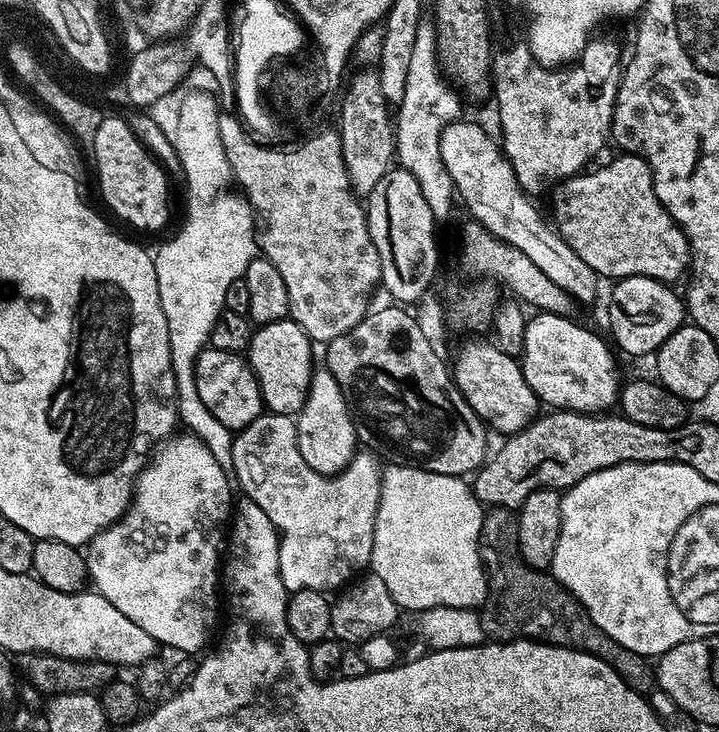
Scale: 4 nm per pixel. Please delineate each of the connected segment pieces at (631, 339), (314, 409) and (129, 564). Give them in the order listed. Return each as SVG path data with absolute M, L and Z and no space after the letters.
M627 276L624 280L617 280L611 285L612 297L608 300L606 311L608 314L607 327L612 328L612 336L616 339L615 347L629 352L632 356L655 354L678 330L686 320L686 304L672 293L673 289L663 280L654 276Z
M320 366L313 371L306 400L294 419L298 450L310 470L318 470L323 476L334 476L356 455L358 441L354 412L342 394L342 386L334 382L334 374L330 374L327 367Z
M191 434L180 435L173 435L151 453L148 463L140 469L140 474L136 477L132 503L129 504L124 517L115 520L109 528L104 528L93 540L89 541L86 545L86 559L91 587L100 592L102 598L110 602L110 606L118 606L118 610L122 610L122 614L126 614L130 622L142 626L142 630L146 630L146 634L150 634L150 638L154 638L157 645L164 647L165 644L168 648L177 648L175 651L180 654L196 654L199 648L207 642L208 635L211 634L212 627L216 624L216 592L218 596L218 585L222 580L222 545L226 540L226 525L234 511L234 495L232 496L234 484L229 473L224 472L222 466L218 466L214 454L206 450L206 446L199 438Z

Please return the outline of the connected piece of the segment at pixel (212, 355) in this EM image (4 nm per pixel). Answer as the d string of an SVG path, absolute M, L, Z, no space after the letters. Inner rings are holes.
M205 346L196 358L194 382L198 386L198 398L202 398L206 410L210 410L210 414L214 414L222 426L233 430L245 428L265 411L256 375L241 353Z

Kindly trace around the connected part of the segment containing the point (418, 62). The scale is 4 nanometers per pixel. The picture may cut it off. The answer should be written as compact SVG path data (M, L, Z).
M422 22L417 28L410 66L407 67L405 94L394 112L395 159L399 167L410 170L410 174L418 178L418 186L422 186L422 195L433 209L439 201L440 178L442 180L444 172L439 139L442 138L442 132L462 116L460 100L456 94L457 89L446 79L437 59L436 26L432 22Z

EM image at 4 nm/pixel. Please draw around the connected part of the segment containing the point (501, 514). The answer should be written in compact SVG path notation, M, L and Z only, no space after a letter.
M489 507L485 511L479 549L488 581L488 596L478 612L485 637L496 642L521 638L540 640L543 644L557 644L559 648L573 648L606 662L636 692L652 692L654 672L649 661L634 654L634 650L626 650L626 646L614 642L614 638L607 636L592 621L586 609L552 575L531 568L520 557L518 526L513 509Z

